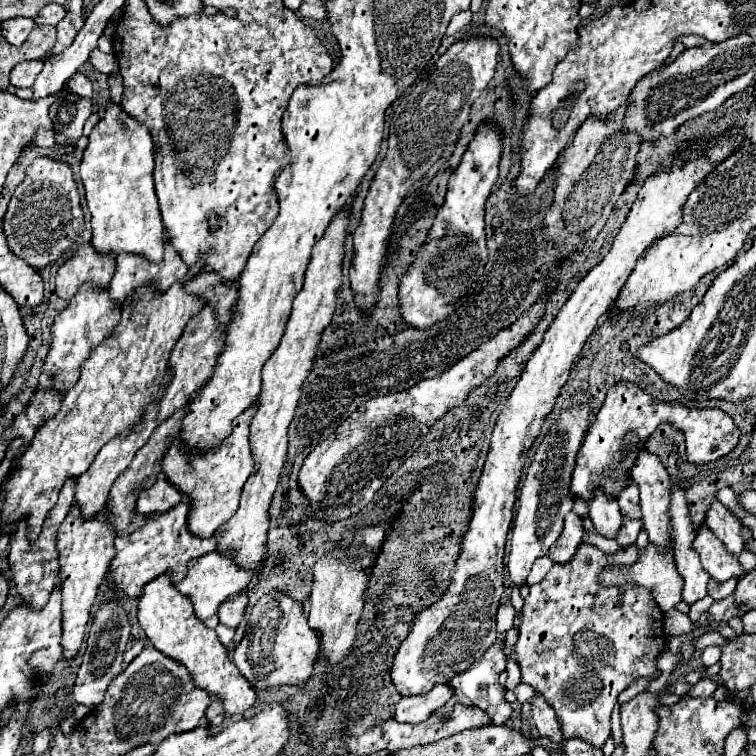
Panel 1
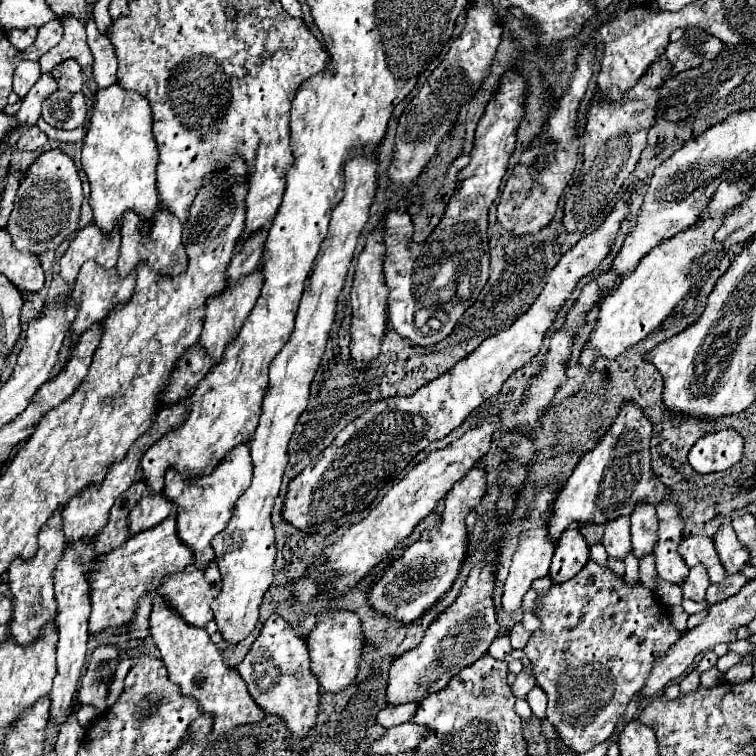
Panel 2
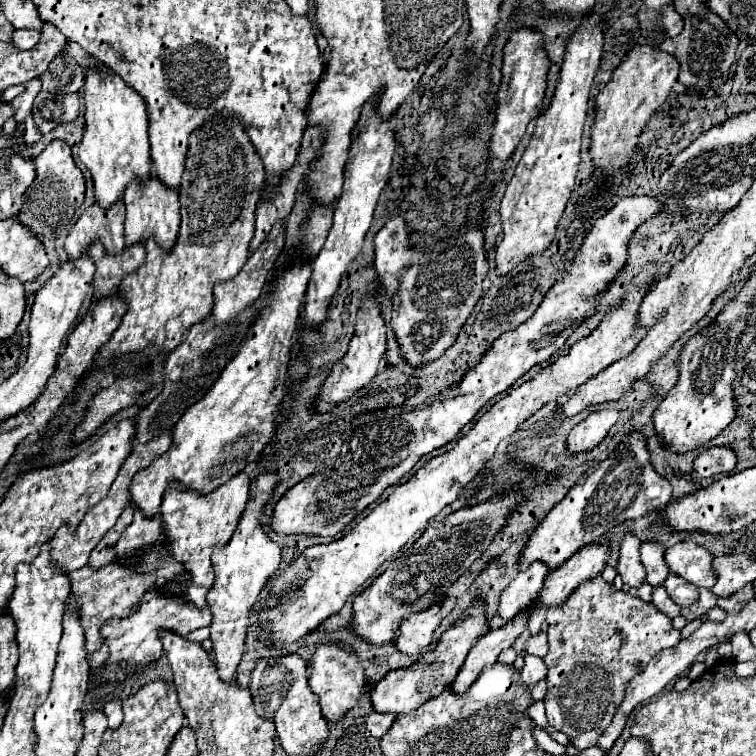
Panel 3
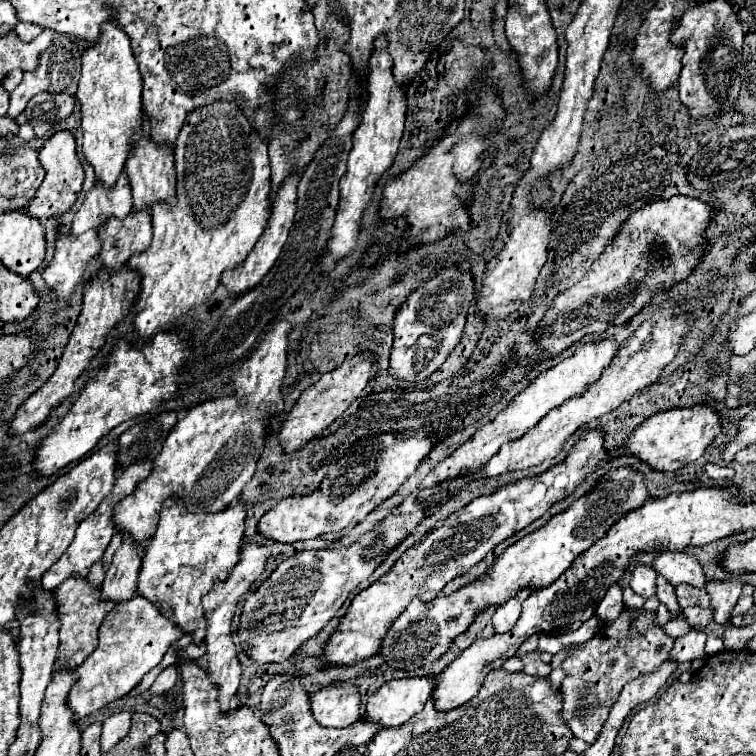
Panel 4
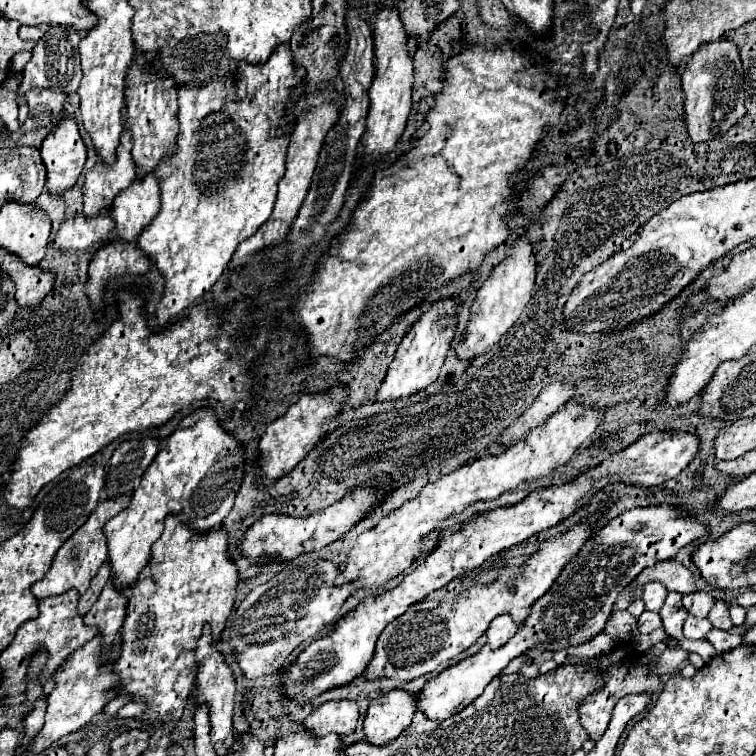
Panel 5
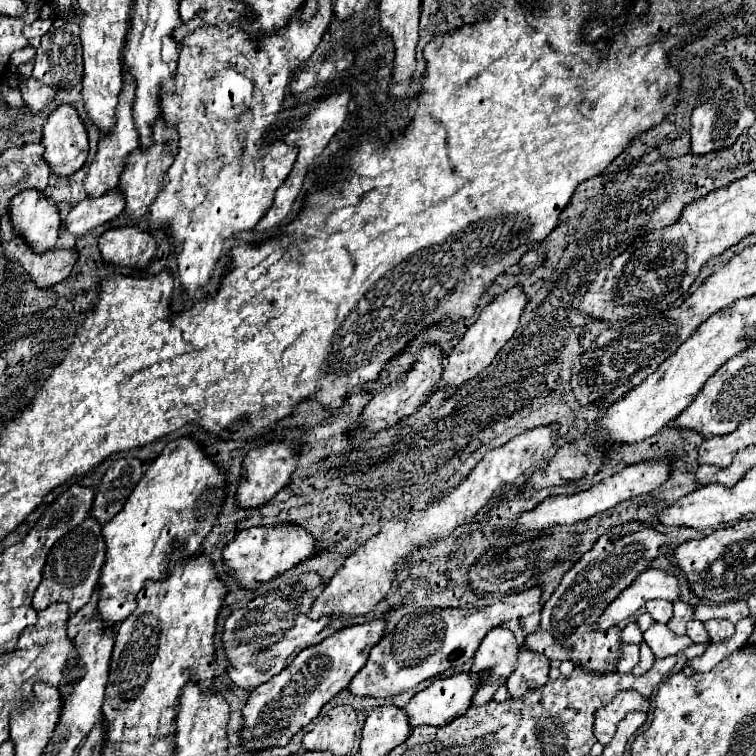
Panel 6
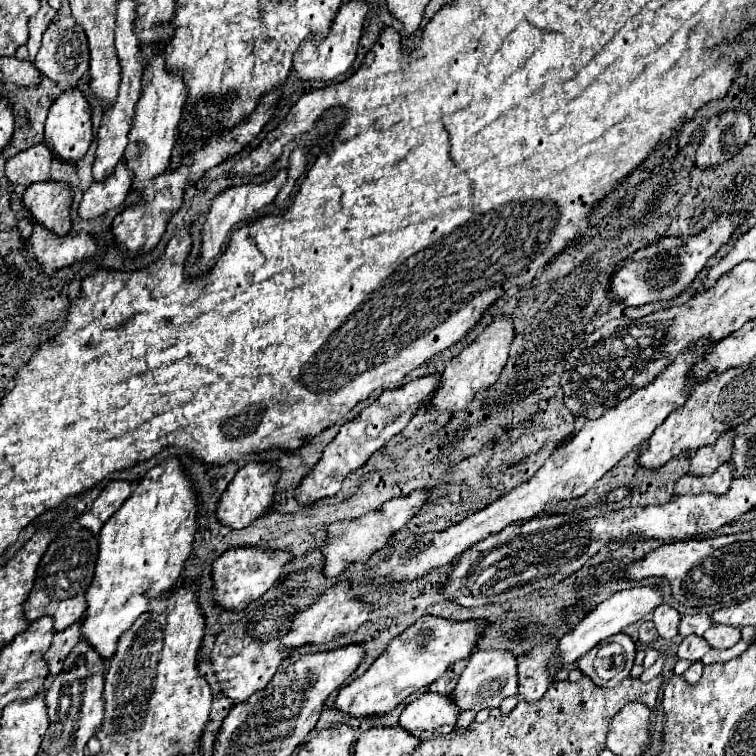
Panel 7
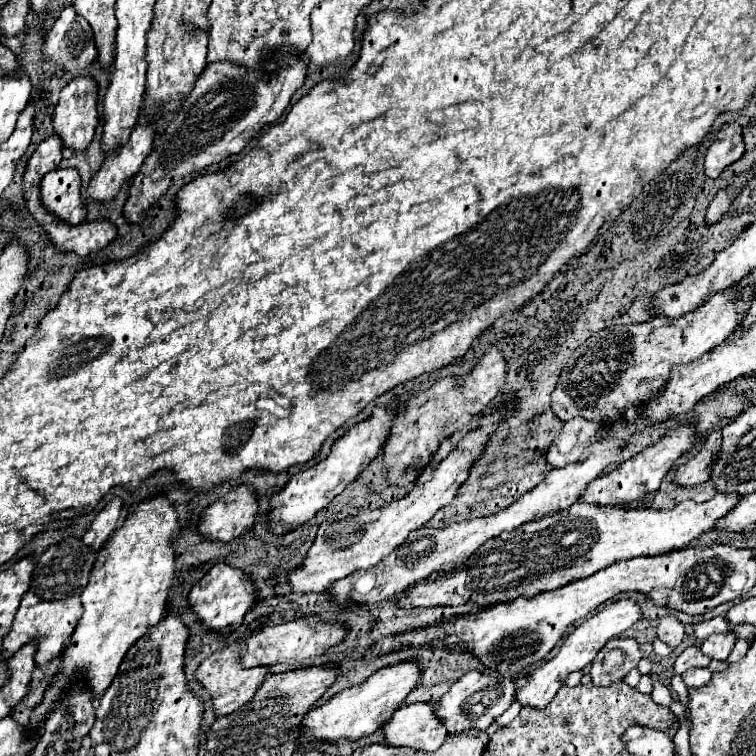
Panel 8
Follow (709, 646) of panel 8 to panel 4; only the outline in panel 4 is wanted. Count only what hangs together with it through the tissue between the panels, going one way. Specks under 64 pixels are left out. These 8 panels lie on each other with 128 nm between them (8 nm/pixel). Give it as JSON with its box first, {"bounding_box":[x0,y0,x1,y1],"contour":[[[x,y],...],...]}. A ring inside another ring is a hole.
{"bounding_box":[706,580,742,624],"contour":[[[712,580],[706,584],[706,590],[710,594],[710,606],[714,608],[714,622],[726,624],[730,620],[730,612],[742,592],[742,582],[720,582]]]}

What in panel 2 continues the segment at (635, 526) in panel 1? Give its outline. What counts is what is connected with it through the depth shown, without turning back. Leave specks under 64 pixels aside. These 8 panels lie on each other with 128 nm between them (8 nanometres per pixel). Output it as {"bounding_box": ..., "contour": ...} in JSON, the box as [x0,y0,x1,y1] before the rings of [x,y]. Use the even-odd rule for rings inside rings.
{"bounding_box":[624,550,640,582],"contour":[[[632,550],[624,558],[624,566],[626,566],[626,580],[638,582],[640,580],[640,574],[638,574],[638,558],[634,556]]]}

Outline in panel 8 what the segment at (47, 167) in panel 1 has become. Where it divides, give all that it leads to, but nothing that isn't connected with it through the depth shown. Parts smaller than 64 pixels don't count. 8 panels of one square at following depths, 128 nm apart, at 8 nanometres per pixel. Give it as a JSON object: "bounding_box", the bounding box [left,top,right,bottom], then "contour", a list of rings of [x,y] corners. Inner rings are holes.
{"bounding_box":[52,78,98,152],"contour":[[[76,78],[62,88],[52,114],[52,124],[54,134],[62,140],[64,148],[84,152],[92,142],[98,126],[96,94],[96,82],[92,78]]]}

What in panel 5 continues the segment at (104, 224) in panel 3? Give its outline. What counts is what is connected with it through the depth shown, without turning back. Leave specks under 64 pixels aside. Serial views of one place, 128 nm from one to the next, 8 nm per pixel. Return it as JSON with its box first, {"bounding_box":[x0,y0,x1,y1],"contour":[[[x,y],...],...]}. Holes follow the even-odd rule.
{"bounding_box":[84,130,136,218],"contour":[[[128,130],[122,134],[122,142],[116,152],[116,164],[106,166],[98,164],[98,170],[90,170],[84,180],[84,218],[96,218],[102,210],[112,206],[114,198],[126,190],[134,180],[136,174],[132,174],[132,156],[128,154]]]}

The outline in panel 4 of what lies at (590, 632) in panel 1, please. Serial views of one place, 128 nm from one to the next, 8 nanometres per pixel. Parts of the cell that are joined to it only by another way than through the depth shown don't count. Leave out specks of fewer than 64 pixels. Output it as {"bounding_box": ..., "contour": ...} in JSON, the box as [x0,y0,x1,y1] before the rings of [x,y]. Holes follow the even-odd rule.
{"bounding_box":[560,608,674,744],"contour":[[[624,608],[618,618],[602,622],[600,630],[590,640],[564,648],[568,656],[560,666],[566,674],[560,686],[560,720],[572,730],[576,738],[582,738],[586,744],[594,744],[610,714],[610,708],[620,696],[622,686],[640,674],[656,670],[656,666],[668,658],[672,646],[674,638],[668,636],[664,626],[656,622],[656,612],[648,612],[644,608]]]}

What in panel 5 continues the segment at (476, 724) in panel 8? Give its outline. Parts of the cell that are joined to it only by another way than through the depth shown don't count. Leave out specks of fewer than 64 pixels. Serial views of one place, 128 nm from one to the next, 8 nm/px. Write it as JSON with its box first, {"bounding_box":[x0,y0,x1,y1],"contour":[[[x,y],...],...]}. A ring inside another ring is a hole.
{"bounding_box":[488,614,516,648],"contour":[[[508,614],[496,616],[488,628],[488,644],[492,648],[502,646],[504,642],[508,642],[508,638],[512,638],[512,634],[516,634],[516,628],[516,622]]]}

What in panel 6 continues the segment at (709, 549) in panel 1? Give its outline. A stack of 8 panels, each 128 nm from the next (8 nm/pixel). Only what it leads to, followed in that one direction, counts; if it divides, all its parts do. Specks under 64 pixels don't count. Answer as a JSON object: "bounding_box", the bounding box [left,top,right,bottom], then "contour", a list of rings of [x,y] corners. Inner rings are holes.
{"bounding_box":[598,568,680,630],"contour":[[[650,568],[642,572],[600,616],[598,620],[598,630],[606,630],[620,620],[632,616],[636,610],[644,606],[644,602],[652,598],[664,598],[674,602],[680,598],[680,580],[666,570]]]}

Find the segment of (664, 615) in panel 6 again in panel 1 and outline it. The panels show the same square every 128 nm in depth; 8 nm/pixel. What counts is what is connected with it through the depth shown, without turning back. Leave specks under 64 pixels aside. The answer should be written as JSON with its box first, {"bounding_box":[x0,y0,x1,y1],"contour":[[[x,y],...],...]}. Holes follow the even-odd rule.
{"bounding_box":[588,488,622,538],"contour":[[[594,488],[592,490],[592,498],[588,500],[588,510],[590,510],[590,518],[594,528],[608,538],[616,536],[616,530],[622,524],[622,512],[618,508],[618,502],[614,498],[610,498],[604,488]]]}

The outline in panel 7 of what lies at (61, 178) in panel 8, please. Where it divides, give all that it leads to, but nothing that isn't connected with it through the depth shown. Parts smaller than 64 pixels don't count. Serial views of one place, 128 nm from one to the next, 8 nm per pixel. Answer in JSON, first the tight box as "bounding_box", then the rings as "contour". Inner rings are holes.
{"bounding_box":[24,182,72,236],"contour":[[[36,182],[24,190],[24,208],[46,230],[66,236],[70,230],[72,190],[62,182]]]}

